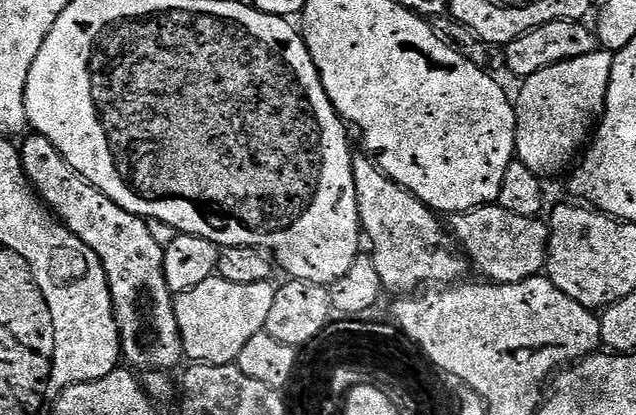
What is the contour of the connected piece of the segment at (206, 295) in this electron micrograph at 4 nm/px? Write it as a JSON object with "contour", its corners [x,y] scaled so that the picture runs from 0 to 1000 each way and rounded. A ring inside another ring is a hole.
{"contour":[[[336,667],[277,713],[272,742],[281,773],[291,855],[303,863],[305,877],[365,877],[376,860],[376,841],[382,841],[382,831],[388,831],[401,802],[417,795],[431,699],[428,680],[369,687],[369,677]]]}

